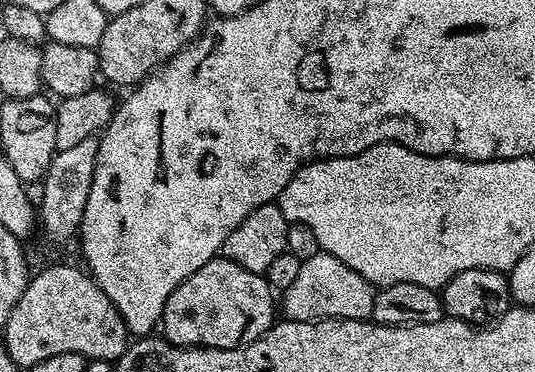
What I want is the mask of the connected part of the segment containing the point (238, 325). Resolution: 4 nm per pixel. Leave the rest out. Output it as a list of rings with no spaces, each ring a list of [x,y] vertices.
[[[221,257],[209,259],[192,277],[188,277],[168,297],[164,305],[161,334],[174,347],[215,347],[216,349],[232,349],[251,343],[253,339],[259,339],[264,332],[274,326],[274,305],[276,309],[276,295],[272,290],[265,275],[257,275],[248,269],[240,269],[236,261],[228,261]]]

